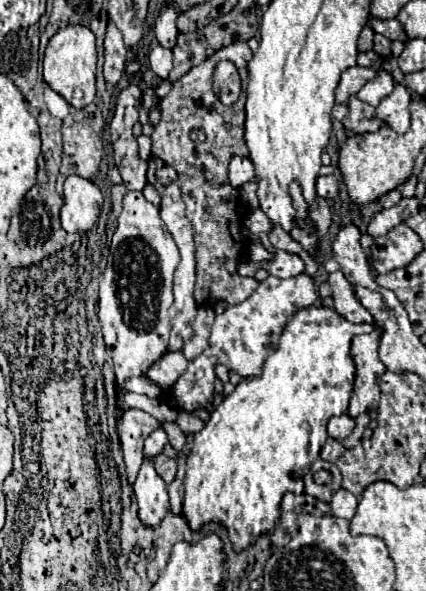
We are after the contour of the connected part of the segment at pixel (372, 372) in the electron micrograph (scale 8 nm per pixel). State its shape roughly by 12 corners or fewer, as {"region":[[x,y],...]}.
{"region":[[378,328],[352,338],[356,362],[352,418],[376,410]]}

